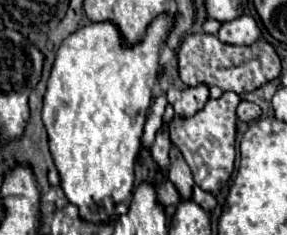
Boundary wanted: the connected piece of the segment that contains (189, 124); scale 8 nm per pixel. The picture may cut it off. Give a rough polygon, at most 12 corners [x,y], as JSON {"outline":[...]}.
{"outline":[[233,91],[191,117],[169,139],[195,183],[217,195],[233,173]]}

